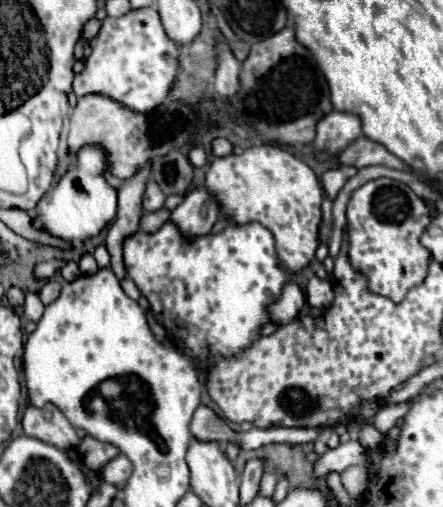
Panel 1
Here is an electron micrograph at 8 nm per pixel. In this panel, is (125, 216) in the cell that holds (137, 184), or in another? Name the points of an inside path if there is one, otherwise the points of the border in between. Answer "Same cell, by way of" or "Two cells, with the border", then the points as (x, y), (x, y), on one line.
Same cell, by way of (132, 200)

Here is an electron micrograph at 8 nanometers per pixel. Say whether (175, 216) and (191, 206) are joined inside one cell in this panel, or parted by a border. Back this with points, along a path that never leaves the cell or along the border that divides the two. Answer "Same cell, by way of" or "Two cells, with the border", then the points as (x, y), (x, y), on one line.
Same cell, by way of (183, 210)

